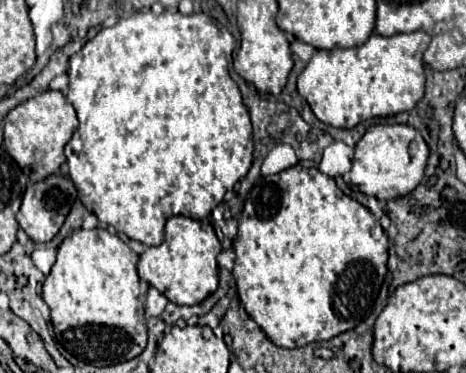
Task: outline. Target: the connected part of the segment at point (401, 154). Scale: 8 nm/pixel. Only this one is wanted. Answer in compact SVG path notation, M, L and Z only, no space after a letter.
M372 125L356 145L352 169L344 175L344 181L356 185L362 193L376 199L396 199L412 193L424 177L428 161L428 145L420 131L410 125Z

